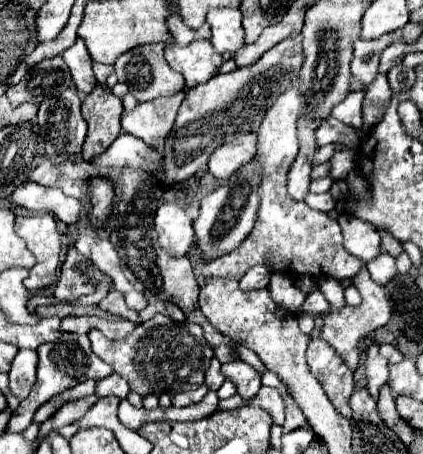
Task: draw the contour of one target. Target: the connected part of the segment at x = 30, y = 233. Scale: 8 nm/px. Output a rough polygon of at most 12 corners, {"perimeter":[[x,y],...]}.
{"perimeter":[[50,213],[18,215],[16,233],[36,257],[24,279],[40,291],[56,281],[60,235]]}

